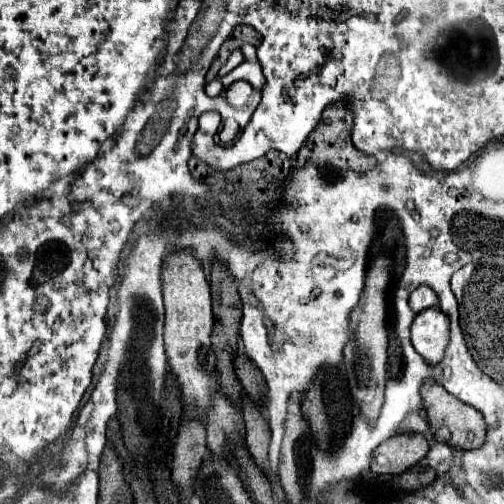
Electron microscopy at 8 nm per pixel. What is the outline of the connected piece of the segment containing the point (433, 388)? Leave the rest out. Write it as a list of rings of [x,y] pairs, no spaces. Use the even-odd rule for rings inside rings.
[[[429,380],[429,414],[427,422],[437,430],[447,426],[447,444],[469,450],[479,448],[485,440],[485,422],[479,410],[451,396],[443,386]]]

